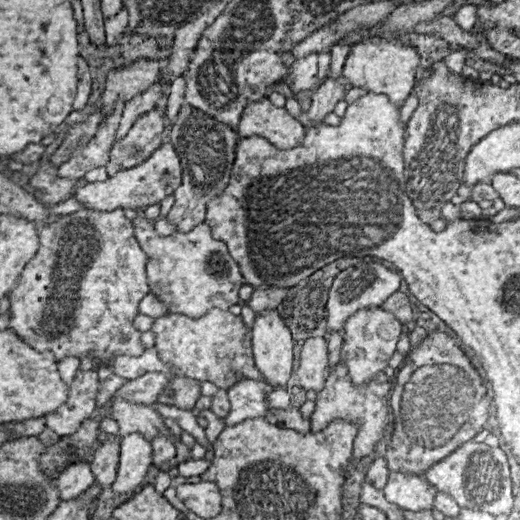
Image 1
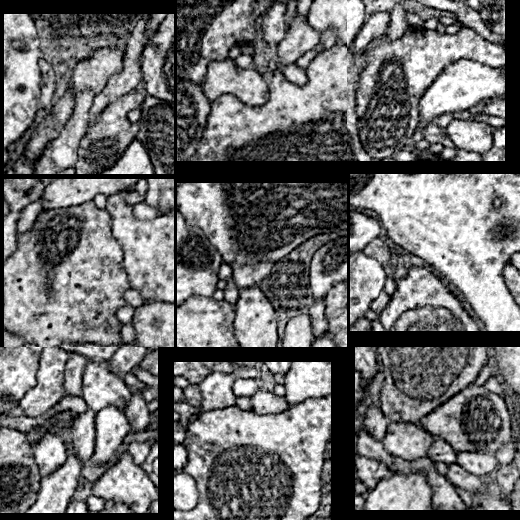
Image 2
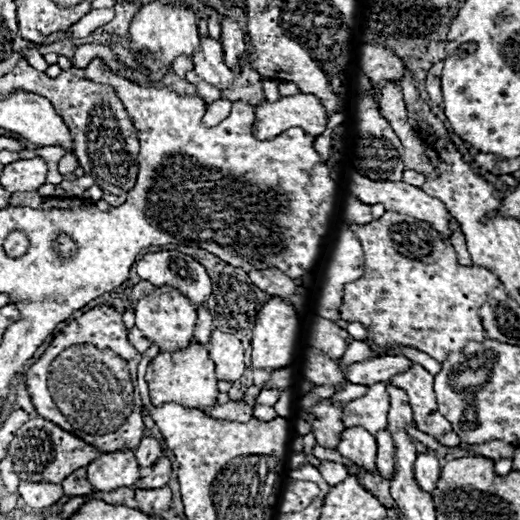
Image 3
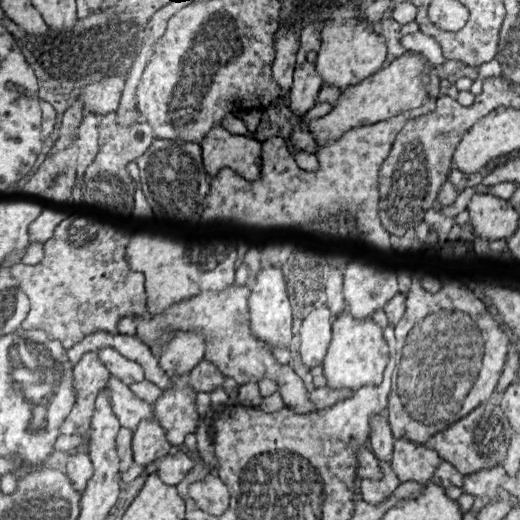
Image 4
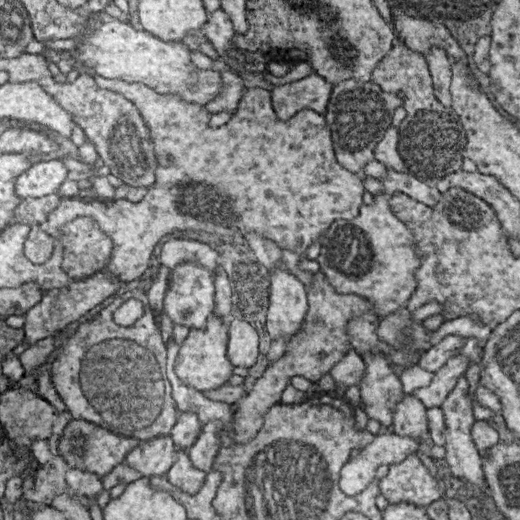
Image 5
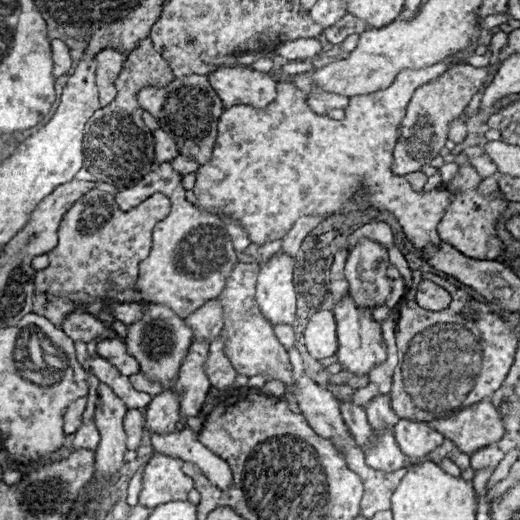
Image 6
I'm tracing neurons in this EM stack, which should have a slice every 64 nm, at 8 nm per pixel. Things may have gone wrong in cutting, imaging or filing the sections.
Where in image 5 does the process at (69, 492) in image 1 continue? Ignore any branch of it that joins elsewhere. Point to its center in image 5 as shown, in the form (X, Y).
(484, 436)

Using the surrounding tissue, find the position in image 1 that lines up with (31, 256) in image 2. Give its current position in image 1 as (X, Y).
(53, 260)

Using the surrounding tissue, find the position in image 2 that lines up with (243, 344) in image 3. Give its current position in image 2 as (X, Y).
(284, 328)

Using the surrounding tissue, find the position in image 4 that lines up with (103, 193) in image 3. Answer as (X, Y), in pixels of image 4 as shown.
(414, 237)

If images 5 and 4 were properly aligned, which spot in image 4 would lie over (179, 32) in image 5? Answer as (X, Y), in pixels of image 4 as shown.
(346, 73)

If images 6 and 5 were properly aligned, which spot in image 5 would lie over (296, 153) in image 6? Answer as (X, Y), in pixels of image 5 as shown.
(255, 160)

